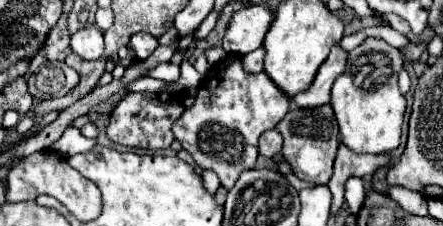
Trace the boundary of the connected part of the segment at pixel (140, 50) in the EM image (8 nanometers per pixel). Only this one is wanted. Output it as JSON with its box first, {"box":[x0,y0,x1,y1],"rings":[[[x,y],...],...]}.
{"box":[129,33,159,61],"rings":[[[135,33],[135,35],[129,39],[129,45],[131,45],[135,57],[141,61],[141,59],[147,59],[159,43],[157,43],[157,37],[153,37],[153,35],[149,35],[149,33]]]}

